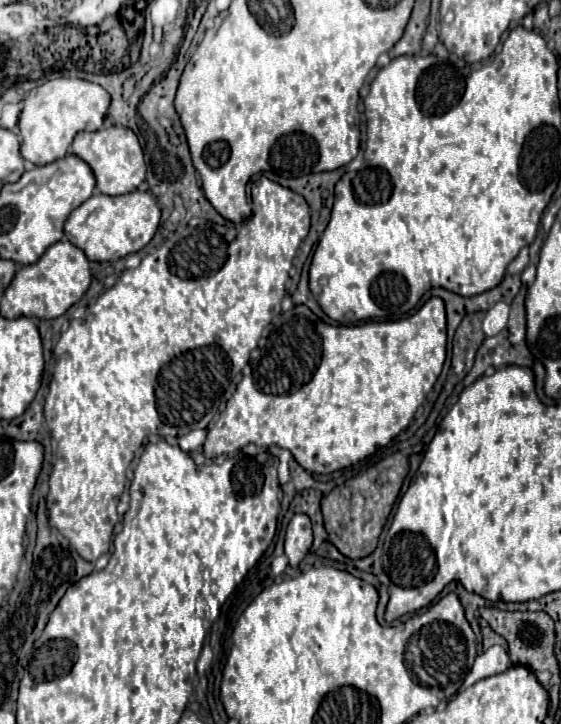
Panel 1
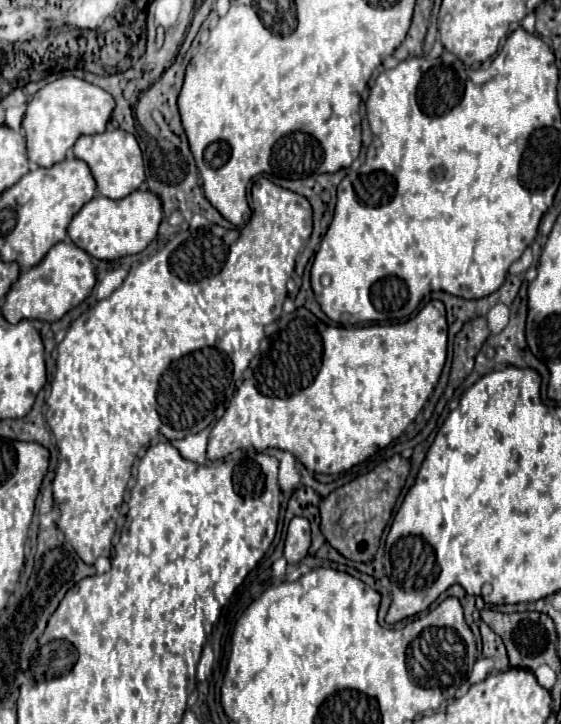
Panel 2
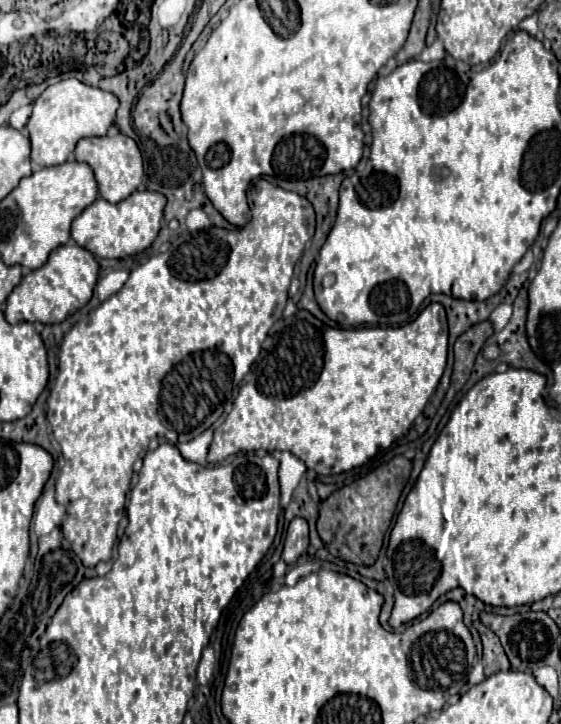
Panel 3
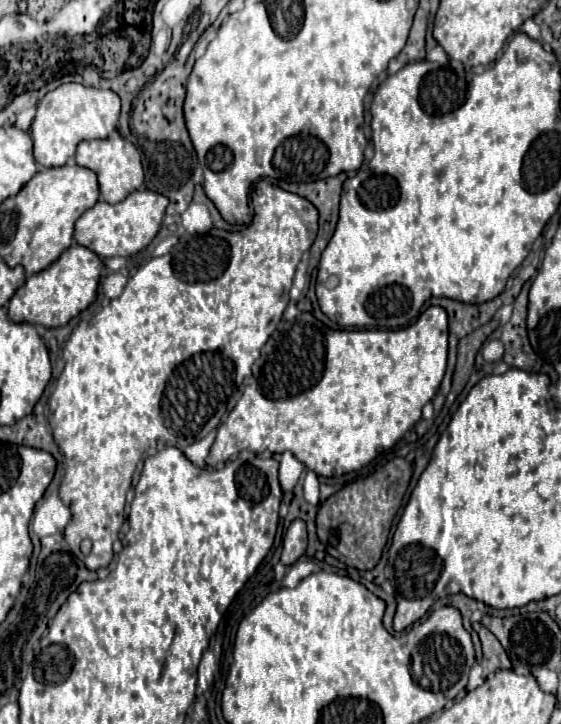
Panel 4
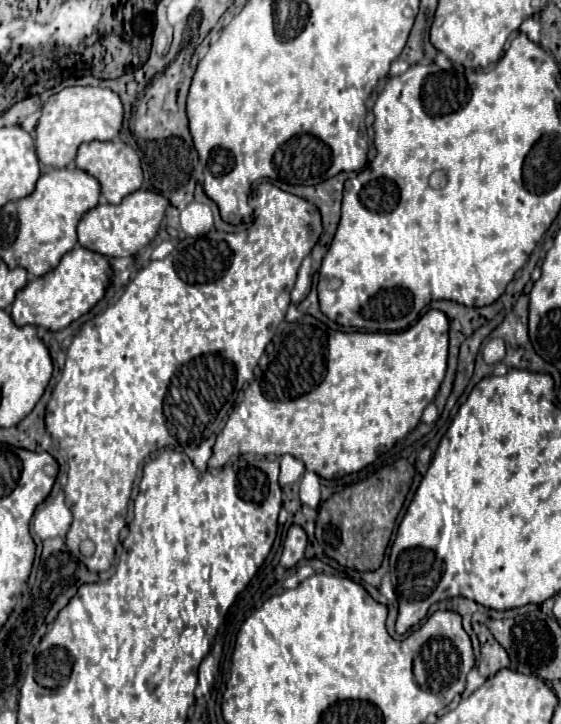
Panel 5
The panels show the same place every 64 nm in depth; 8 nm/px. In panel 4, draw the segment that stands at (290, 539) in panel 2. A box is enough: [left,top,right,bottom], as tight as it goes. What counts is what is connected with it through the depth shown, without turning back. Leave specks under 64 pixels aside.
[282,520,306,566]

